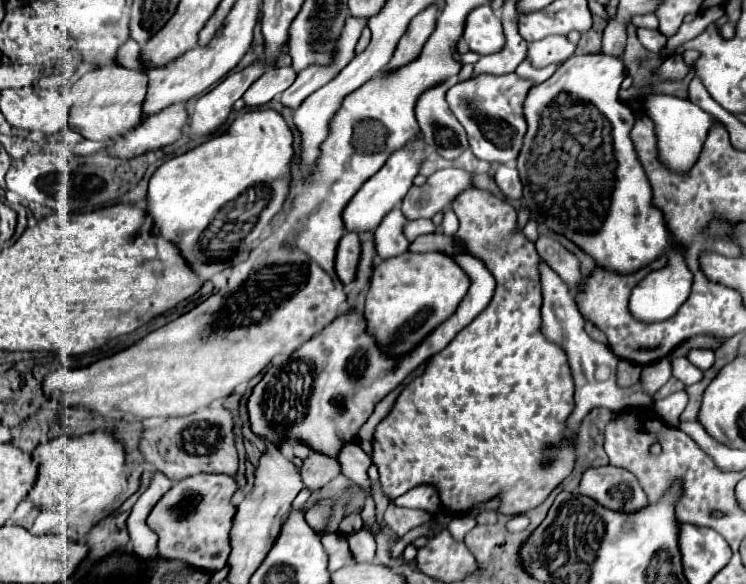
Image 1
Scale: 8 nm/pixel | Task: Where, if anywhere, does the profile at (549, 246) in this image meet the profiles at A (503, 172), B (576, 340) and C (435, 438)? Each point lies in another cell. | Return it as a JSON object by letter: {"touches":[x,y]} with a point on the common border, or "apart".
{"A":"apart","B":{"touches":[557,275]},"C":{"touches":[537,251]}}

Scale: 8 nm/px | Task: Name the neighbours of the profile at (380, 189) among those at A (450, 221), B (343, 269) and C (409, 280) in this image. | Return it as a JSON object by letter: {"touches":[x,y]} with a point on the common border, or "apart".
{"A":"apart","B":{"touches":[353,232]},"C":"apart"}

